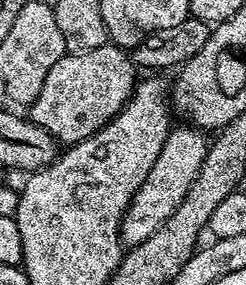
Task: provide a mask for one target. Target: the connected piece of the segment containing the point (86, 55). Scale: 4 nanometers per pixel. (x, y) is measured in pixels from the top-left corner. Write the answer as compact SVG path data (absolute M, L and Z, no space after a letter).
M109 43L94 47L94 51L65 52L64 57L50 67L50 75L46 75L46 83L42 83L42 91L38 91L38 99L34 99L30 107L30 120L45 129L61 146L77 145L82 139L94 135L103 125L109 125L121 113L132 97L137 80L137 66L132 64L131 56L119 45Z

